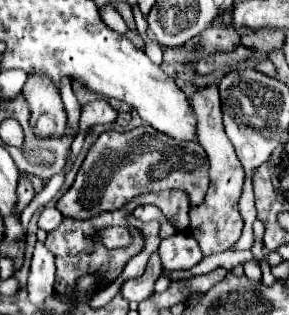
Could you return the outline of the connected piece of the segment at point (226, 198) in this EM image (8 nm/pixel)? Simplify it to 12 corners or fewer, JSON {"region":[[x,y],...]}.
{"region":[[218,88],[190,98],[210,190],[190,208],[202,254],[232,248],[244,168],[222,126]]}

